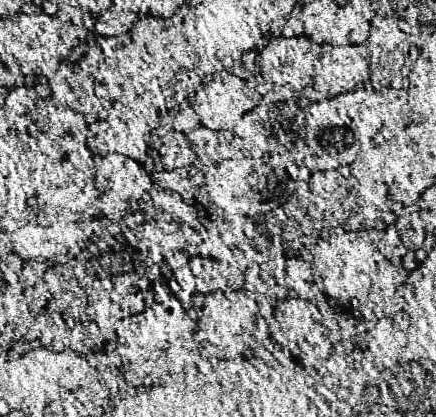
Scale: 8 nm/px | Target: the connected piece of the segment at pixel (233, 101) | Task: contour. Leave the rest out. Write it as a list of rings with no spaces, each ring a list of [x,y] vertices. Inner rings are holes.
[[[229,72],[217,74],[195,94],[195,112],[205,128],[229,130],[257,104],[253,86]]]

